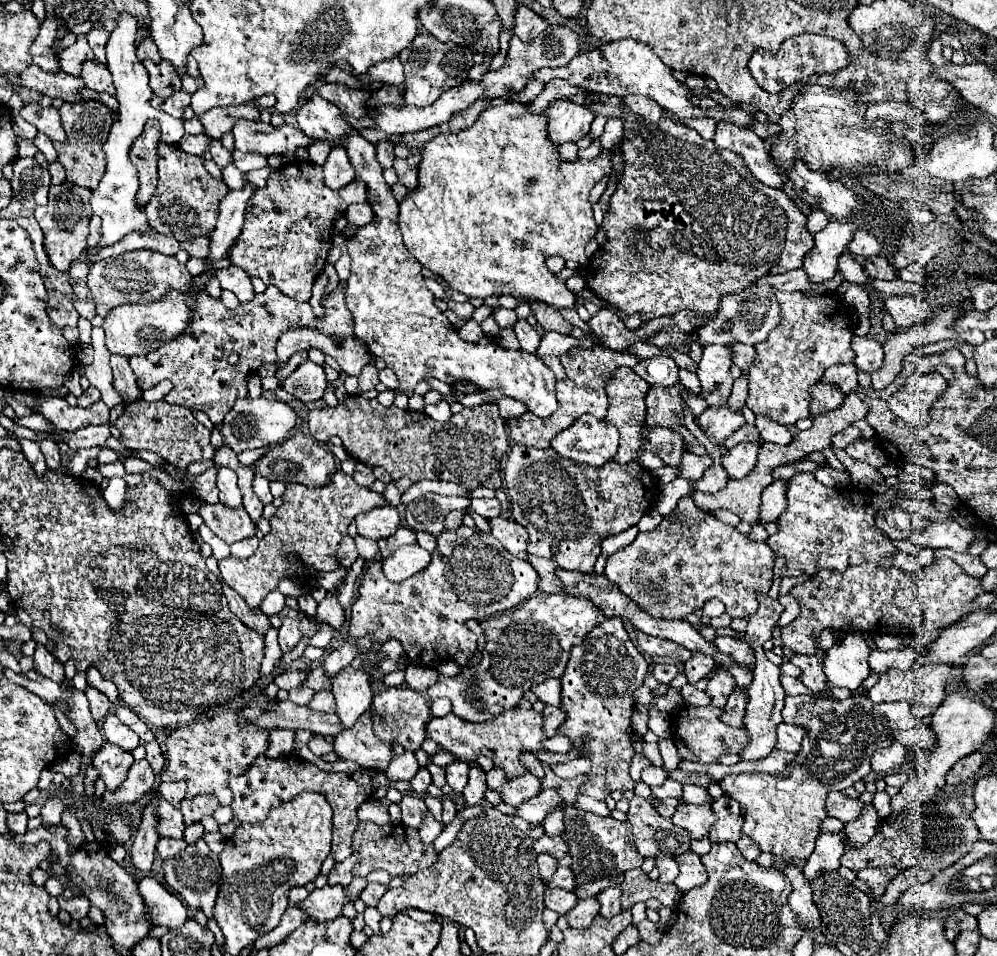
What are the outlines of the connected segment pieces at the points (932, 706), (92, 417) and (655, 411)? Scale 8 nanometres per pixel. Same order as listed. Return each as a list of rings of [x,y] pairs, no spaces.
[[[926,664],[926,666],[912,666],[910,670],[902,672],[902,670],[888,670],[884,676],[878,678],[878,682],[870,688],[868,696],[872,702],[882,704],[882,702],[896,702],[896,700],[904,700],[910,704],[914,716],[918,718],[926,718],[930,716],[936,708],[942,704],[946,692],[944,692],[944,684],[946,678],[950,674],[950,666],[946,664]]]
[[[36,394],[34,412],[42,414],[54,428],[64,432],[74,432],[90,424],[106,424],[110,408],[102,400],[92,404],[90,408],[80,408],[80,406],[70,406],[64,398],[58,396],[44,398]]]
[[[682,384],[672,386],[672,388],[662,388],[662,386],[652,386],[648,396],[646,396],[646,406],[648,406],[648,414],[646,414],[646,426],[654,428],[654,426],[666,426],[672,428],[676,432],[682,434],[684,438],[684,446],[696,444],[696,438],[686,430],[684,426],[684,400],[680,396]]]

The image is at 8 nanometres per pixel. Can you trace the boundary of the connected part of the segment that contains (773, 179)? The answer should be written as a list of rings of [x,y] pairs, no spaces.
[[[718,122],[714,144],[740,154],[746,166],[752,170],[752,174],[766,186],[772,186],[772,188],[784,186],[780,170],[774,164],[770,152],[766,150],[764,140],[756,136],[752,130],[738,128],[730,122]]]

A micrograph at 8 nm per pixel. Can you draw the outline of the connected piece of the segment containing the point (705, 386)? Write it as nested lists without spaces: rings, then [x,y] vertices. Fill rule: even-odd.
[[[710,344],[704,346],[702,360],[698,364],[698,380],[700,380],[700,396],[706,400],[710,408],[718,408],[726,404],[734,378],[730,376],[732,352],[730,346]]]

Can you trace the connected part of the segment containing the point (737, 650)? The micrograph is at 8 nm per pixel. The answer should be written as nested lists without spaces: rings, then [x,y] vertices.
[[[716,638],[714,644],[720,648],[720,652],[726,652],[728,656],[734,656],[736,664],[748,664],[748,666],[756,664],[754,650],[750,648],[750,644],[746,640],[740,640],[740,638]]]

